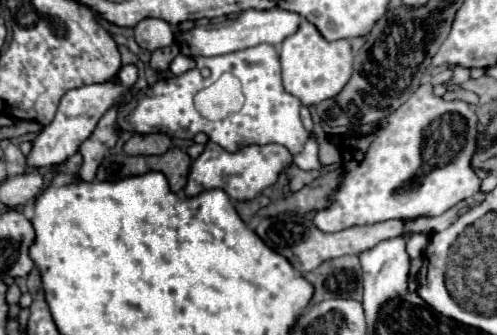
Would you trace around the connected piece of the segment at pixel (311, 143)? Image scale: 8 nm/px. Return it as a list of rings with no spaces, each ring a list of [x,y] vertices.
[[[308,139],[304,149],[292,157],[292,163],[300,169],[318,169],[318,143],[314,139]]]

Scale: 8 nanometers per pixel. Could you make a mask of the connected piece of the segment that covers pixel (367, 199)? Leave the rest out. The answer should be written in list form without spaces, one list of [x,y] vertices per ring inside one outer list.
[[[420,85],[418,91],[398,109],[384,119],[384,127],[364,137],[342,137],[342,163],[348,171],[342,187],[334,191],[332,205],[326,211],[318,211],[314,225],[320,231],[342,231],[352,225],[372,225],[388,219],[412,221],[418,217],[438,217],[456,203],[478,193],[480,179],[470,167],[470,155],[474,153],[476,139],[476,113],[464,101],[444,101],[432,93],[432,85]]]

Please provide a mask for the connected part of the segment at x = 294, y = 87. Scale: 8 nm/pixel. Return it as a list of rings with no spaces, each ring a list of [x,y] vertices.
[[[302,21],[302,27],[294,35],[290,35],[280,47],[284,89],[298,97],[306,107],[332,99],[348,83],[352,75],[352,59],[354,55],[348,39],[328,41],[310,21]]]

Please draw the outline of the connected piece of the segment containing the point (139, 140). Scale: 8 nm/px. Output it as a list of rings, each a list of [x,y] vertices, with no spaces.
[[[132,135],[124,143],[124,151],[128,155],[162,155],[170,147],[170,137],[168,135]]]

